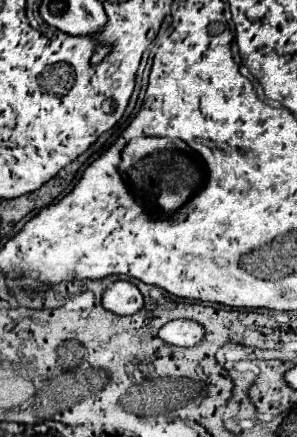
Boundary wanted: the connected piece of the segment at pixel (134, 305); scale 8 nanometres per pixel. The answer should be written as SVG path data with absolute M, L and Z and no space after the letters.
M116 280L102 294L102 306L120 316L136 314L142 308L142 304L144 304L142 292L138 290L136 284L128 280Z

